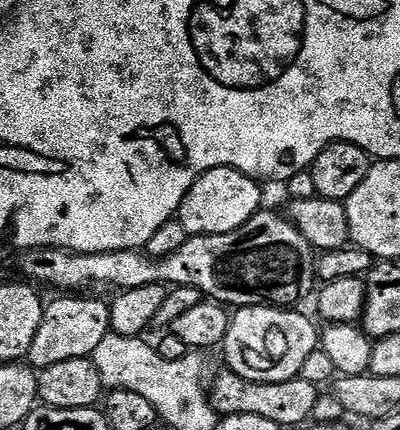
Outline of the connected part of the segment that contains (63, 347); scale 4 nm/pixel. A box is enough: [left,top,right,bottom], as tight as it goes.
[27,298,112,371]

